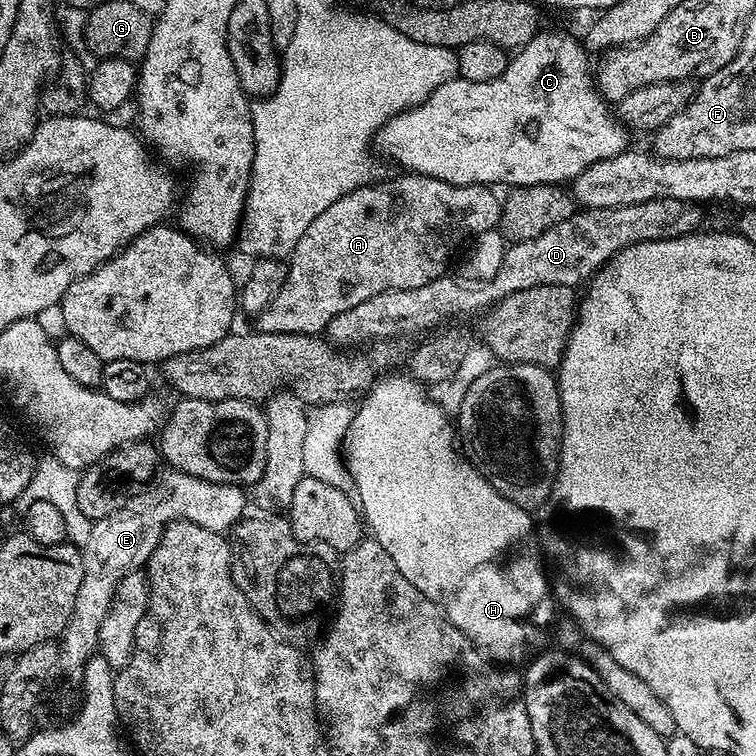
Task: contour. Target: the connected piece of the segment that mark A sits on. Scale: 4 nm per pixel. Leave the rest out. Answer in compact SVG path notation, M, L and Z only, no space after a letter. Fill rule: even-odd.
M419 174L404 175L408 176L355 188L350 194L338 198L338 202L326 206L326 210L310 222L306 234L296 243L280 293L273 296L255 317L255 327L259 331L323 333L334 317L358 306L358 302L366 302L366 298L374 298L374 294L389 292L391 288L417 288L445 275L447 268L444 267L459 240L466 239L468 235L491 232L497 227L502 200L492 193L495 191L491 187L451 184Z

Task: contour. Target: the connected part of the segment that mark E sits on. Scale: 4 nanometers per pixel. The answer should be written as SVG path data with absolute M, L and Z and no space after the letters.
M184 474L179 477L181 480L173 482L172 492L180 499L173 508L170 501L160 500L141 512L116 512L113 516L104 516L89 530L88 548L83 549L84 577L76 614L62 637L62 652L67 663L69 660L77 666L83 665L97 651L102 622L110 610L118 582L127 572L135 572L147 565L171 516L193 520L221 534L227 533L227 528L239 518L244 508L243 490L232 484L211 484L198 477L196 474Z

